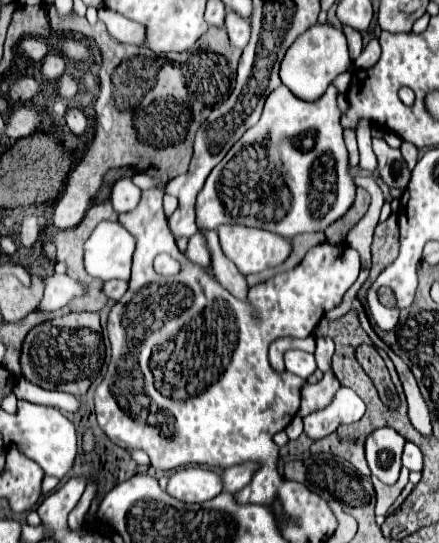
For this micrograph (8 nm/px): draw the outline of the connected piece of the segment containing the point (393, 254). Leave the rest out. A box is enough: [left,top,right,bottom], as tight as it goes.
[357,214,399,305]

